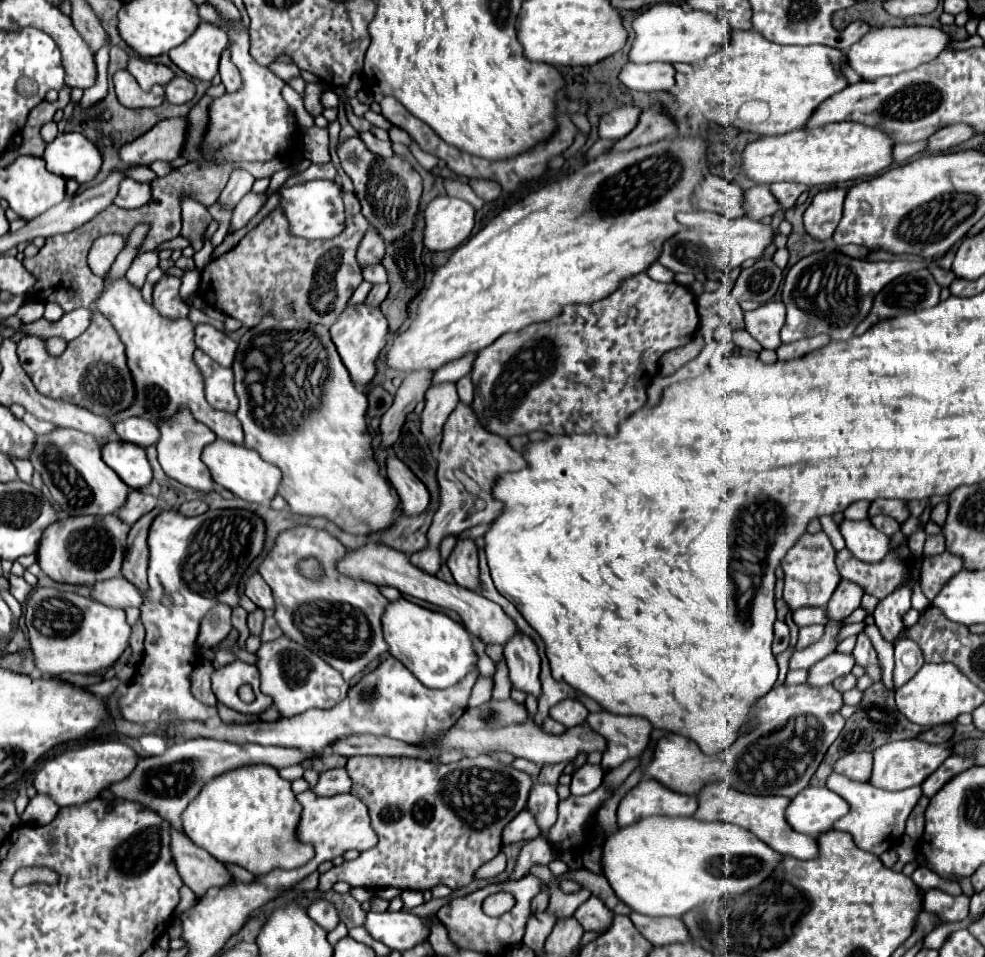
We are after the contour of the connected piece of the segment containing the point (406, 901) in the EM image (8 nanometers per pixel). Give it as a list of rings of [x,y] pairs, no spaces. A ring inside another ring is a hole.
[[[405,890],[401,893],[403,908],[411,910],[412,908],[424,903],[423,894],[420,891]]]

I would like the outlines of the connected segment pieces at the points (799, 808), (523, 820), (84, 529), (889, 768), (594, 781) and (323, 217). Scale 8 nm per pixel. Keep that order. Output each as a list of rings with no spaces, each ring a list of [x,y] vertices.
[[[806,787],[786,807],[786,821],[794,831],[818,837],[848,813],[848,803],[828,787]]]
[[[528,809],[520,811],[502,831],[502,847],[524,841],[524,839],[534,839],[538,837],[538,827],[530,815]]]
[[[86,515],[86,517],[66,517],[52,523],[38,547],[38,565],[40,569],[58,583],[72,585],[94,585],[98,581],[112,579],[120,575],[124,551],[126,551],[126,535],[130,525],[120,521],[118,515]]]
[[[920,739],[886,743],[884,747],[878,747],[874,751],[874,769],[872,769],[870,783],[886,791],[900,791],[914,785],[922,785],[922,781],[928,775],[932,775],[950,755],[952,755],[952,741],[940,743],[940,745],[932,745]]]
[[[582,765],[574,775],[570,783],[572,795],[588,795],[596,787],[600,787],[604,779],[604,771],[598,765]]]
[[[308,181],[304,185],[296,185],[290,189],[280,189],[282,203],[290,231],[298,237],[306,239],[332,239],[344,229],[344,203],[340,199],[340,183],[338,181]]]

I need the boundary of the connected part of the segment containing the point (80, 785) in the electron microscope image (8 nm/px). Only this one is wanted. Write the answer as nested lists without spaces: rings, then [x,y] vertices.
[[[102,743],[102,745],[88,745],[58,757],[48,759],[36,773],[34,787],[38,793],[48,795],[58,807],[72,807],[82,805],[92,799],[96,799],[104,789],[108,789],[112,783],[118,783],[126,779],[134,767],[138,753],[122,743]]]

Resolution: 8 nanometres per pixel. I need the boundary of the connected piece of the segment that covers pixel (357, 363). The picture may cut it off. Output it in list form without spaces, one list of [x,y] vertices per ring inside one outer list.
[[[356,305],[356,307],[346,307],[344,313],[340,315],[338,323],[330,329],[332,333],[332,341],[342,357],[344,367],[348,369],[354,385],[358,385],[360,389],[364,389],[366,385],[372,383],[372,379],[376,377],[376,359],[380,355],[380,351],[386,347],[388,339],[388,321],[386,317],[380,313],[380,309],[368,307],[368,305]]]

